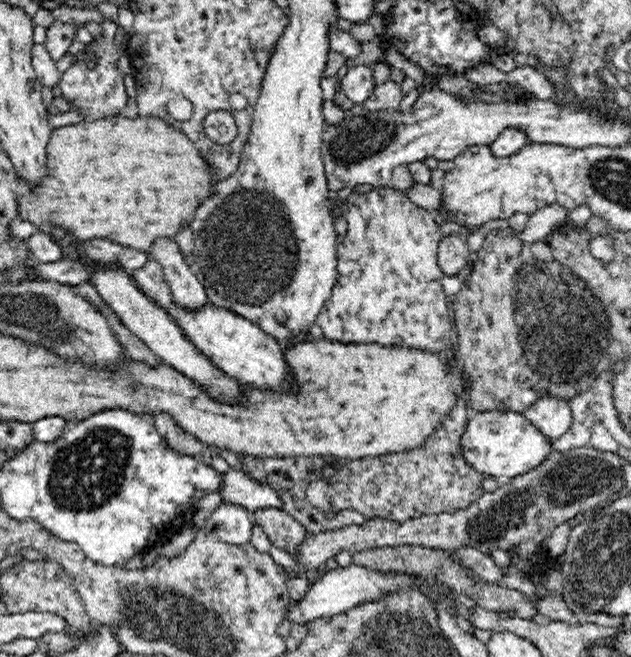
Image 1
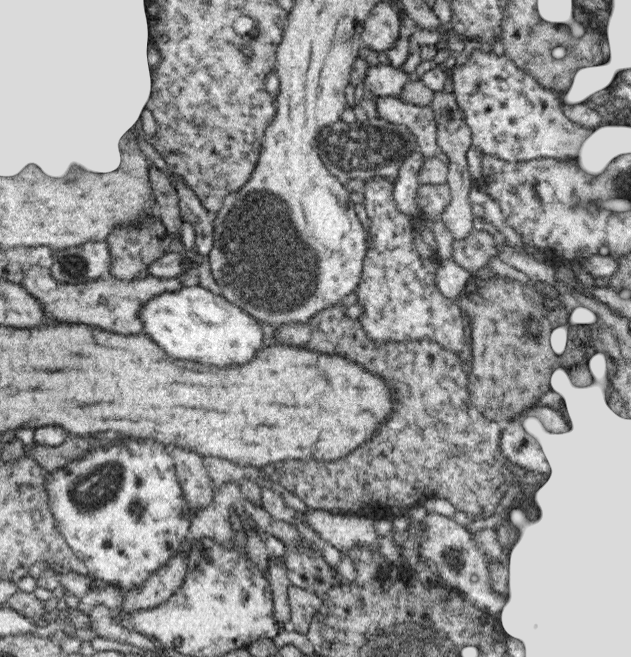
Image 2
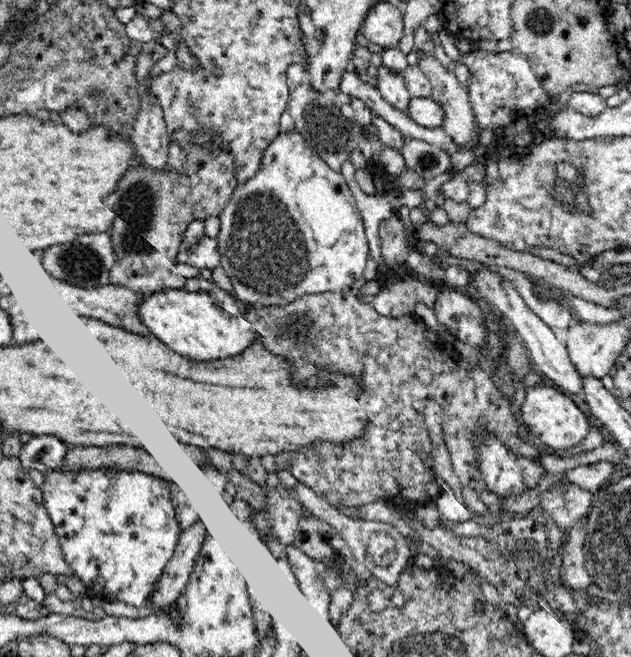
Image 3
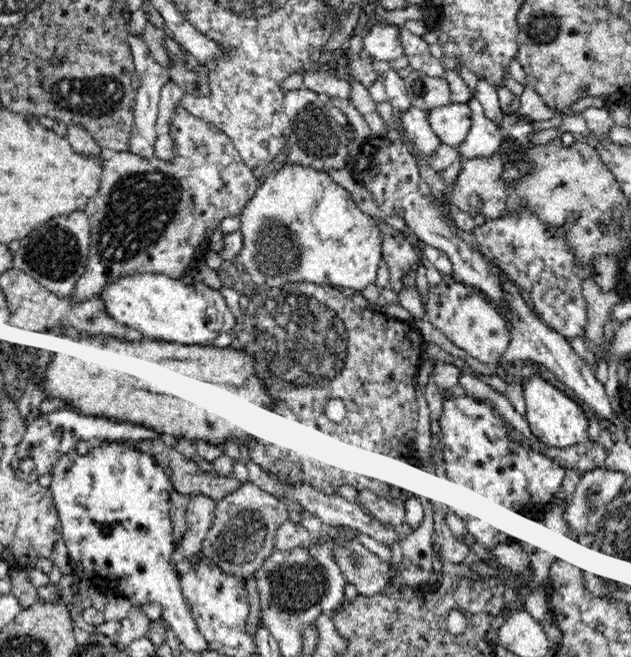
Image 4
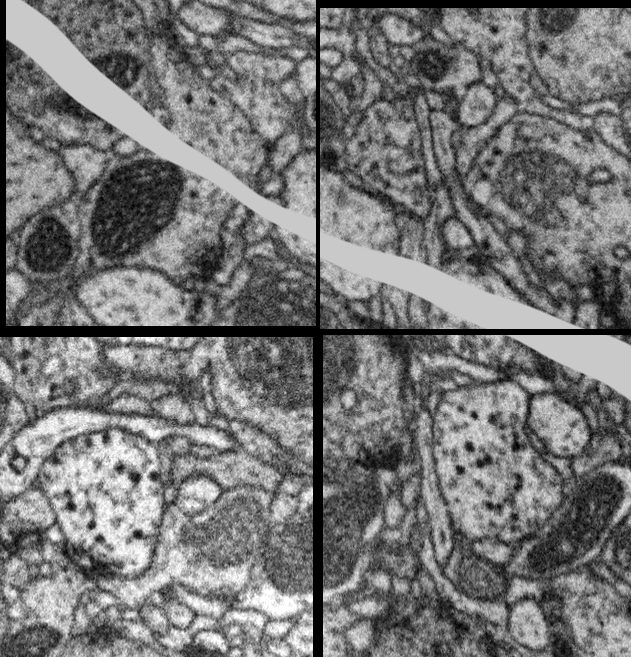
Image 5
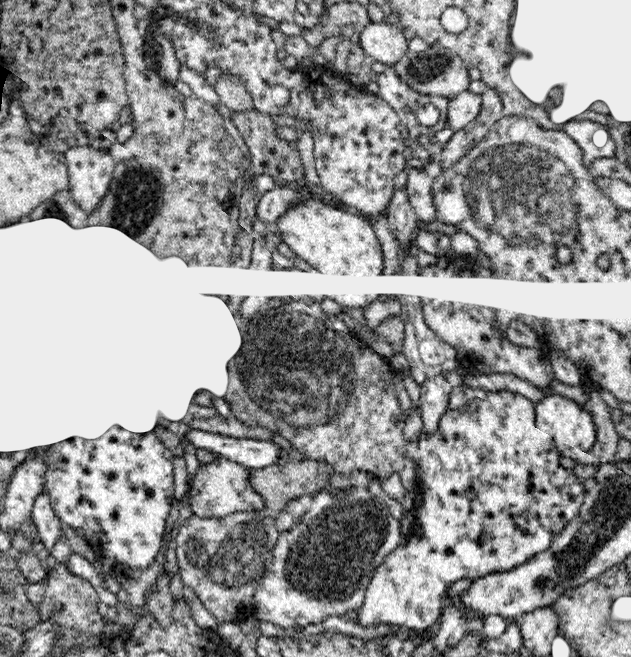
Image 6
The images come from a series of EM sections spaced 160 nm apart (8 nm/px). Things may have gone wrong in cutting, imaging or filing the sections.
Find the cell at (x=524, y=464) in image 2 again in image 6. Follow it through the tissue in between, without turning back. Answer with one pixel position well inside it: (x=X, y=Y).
(x=562, y=423)

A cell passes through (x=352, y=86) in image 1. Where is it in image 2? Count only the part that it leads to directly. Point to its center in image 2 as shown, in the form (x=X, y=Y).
(x=421, y=120)

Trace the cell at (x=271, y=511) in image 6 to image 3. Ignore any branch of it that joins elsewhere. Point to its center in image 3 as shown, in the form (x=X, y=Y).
(x=113, y=456)

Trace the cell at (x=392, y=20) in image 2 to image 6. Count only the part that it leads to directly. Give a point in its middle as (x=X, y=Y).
(x=381, y=42)

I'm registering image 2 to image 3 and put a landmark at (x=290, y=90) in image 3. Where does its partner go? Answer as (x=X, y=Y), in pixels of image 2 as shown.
(x=284, y=106)

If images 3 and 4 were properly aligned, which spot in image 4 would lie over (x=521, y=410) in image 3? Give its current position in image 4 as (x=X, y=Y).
(x=517, y=418)

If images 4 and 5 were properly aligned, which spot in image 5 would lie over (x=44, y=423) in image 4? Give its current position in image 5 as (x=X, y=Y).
(x=37, y=422)

